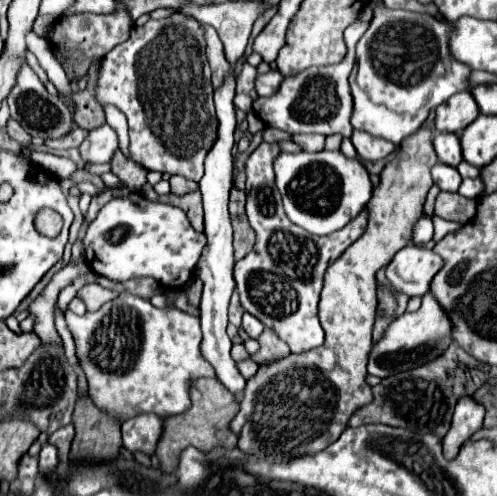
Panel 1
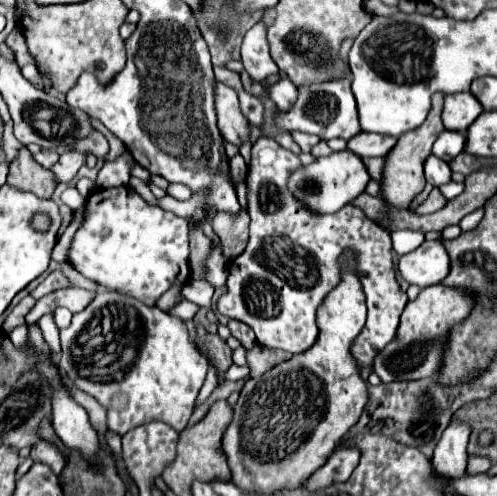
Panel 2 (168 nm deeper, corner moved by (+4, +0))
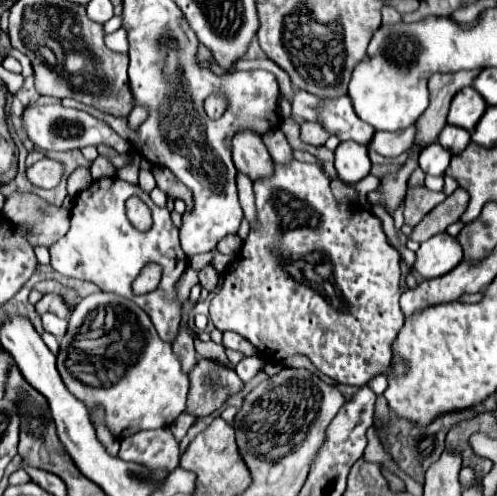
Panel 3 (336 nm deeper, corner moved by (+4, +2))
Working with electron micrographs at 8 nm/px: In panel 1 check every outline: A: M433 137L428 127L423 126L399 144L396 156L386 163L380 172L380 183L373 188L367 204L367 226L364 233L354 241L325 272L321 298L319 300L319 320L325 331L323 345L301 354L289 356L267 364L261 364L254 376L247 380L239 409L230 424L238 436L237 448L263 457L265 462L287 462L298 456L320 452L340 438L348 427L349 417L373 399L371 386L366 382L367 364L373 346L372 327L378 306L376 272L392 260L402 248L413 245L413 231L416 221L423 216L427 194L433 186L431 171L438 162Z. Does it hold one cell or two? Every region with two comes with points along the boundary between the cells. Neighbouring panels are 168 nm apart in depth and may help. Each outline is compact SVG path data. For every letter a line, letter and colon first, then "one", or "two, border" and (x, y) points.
A: one

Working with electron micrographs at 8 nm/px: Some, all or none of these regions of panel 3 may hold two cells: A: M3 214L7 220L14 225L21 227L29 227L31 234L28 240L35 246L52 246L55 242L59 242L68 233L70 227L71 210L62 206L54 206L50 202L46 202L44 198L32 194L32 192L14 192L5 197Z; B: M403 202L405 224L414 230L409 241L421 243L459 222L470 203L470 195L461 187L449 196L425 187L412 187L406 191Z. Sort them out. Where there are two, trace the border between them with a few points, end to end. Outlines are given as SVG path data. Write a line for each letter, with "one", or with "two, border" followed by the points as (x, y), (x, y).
A: one
B: two, border (447, 197), (430, 211), (413, 227)

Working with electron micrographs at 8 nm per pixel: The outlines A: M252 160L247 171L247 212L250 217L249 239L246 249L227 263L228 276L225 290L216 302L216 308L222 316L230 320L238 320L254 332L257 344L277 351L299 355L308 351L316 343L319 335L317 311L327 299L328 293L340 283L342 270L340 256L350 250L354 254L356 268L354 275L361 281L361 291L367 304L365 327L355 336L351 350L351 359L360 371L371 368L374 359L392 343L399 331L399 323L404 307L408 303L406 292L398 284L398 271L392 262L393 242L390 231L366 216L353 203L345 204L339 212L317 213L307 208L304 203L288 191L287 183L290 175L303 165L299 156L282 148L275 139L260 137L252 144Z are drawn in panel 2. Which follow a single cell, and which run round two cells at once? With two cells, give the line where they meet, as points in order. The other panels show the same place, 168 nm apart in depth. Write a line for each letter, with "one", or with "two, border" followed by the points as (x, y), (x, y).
A: one

